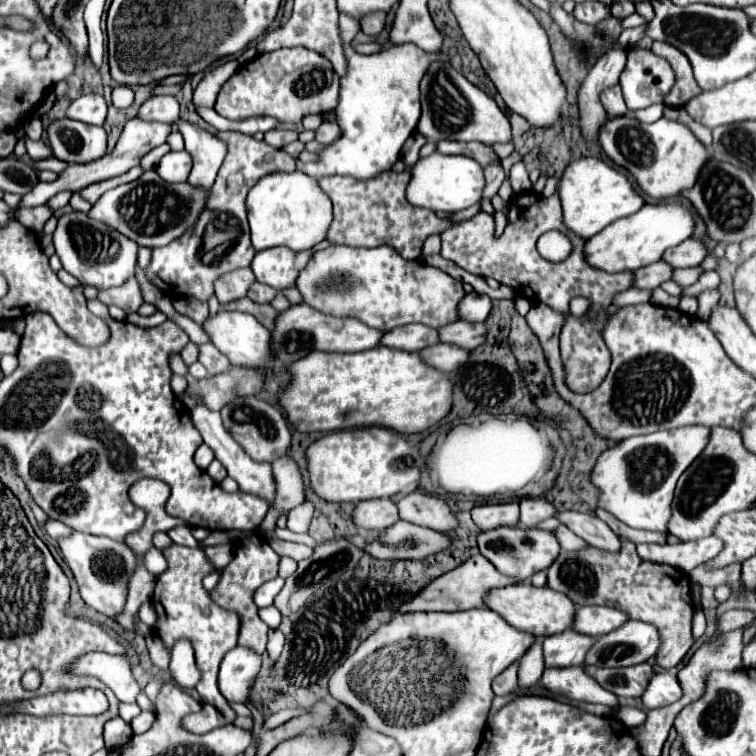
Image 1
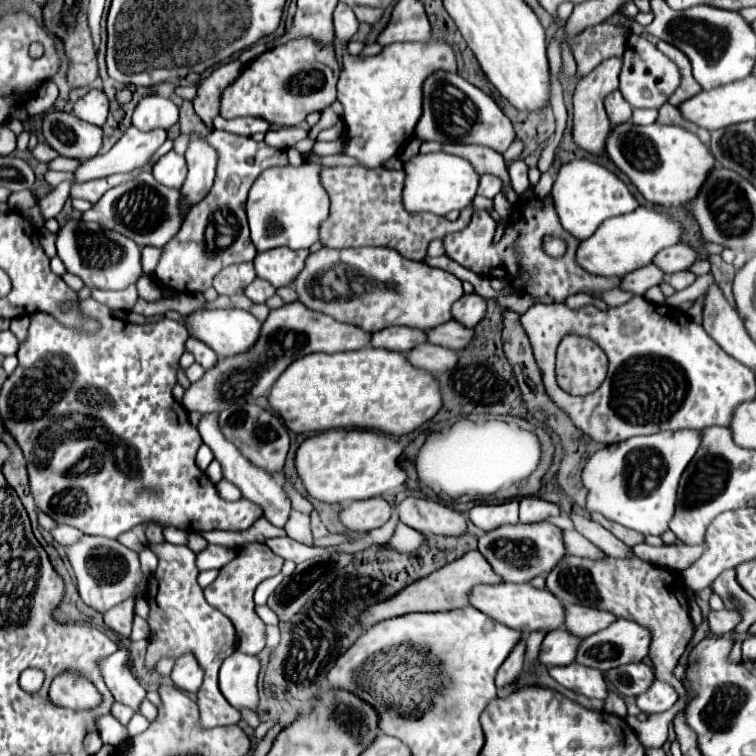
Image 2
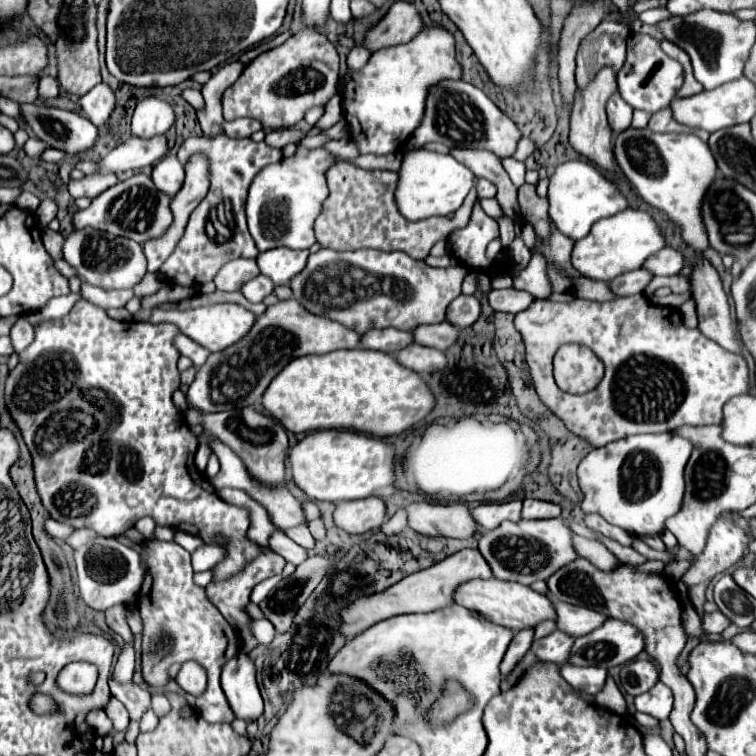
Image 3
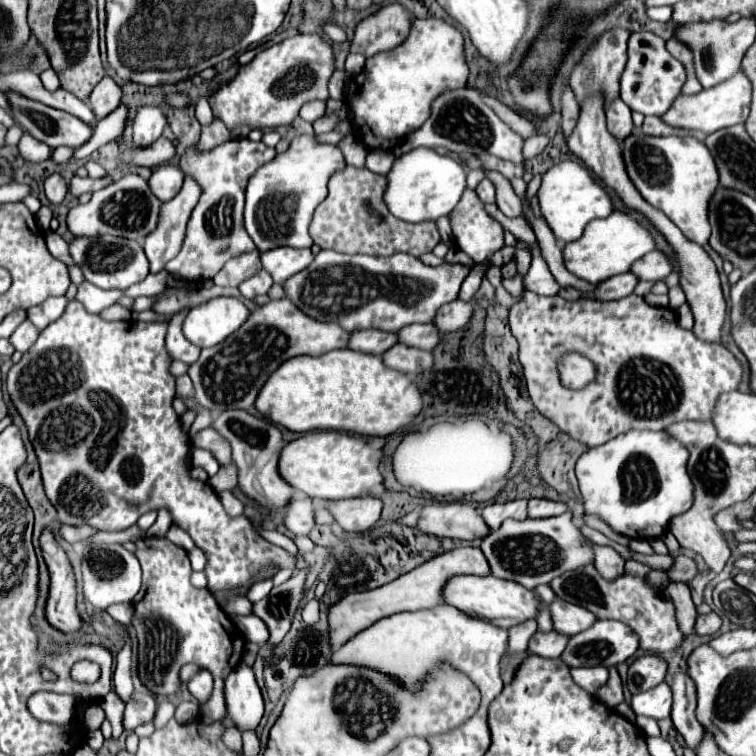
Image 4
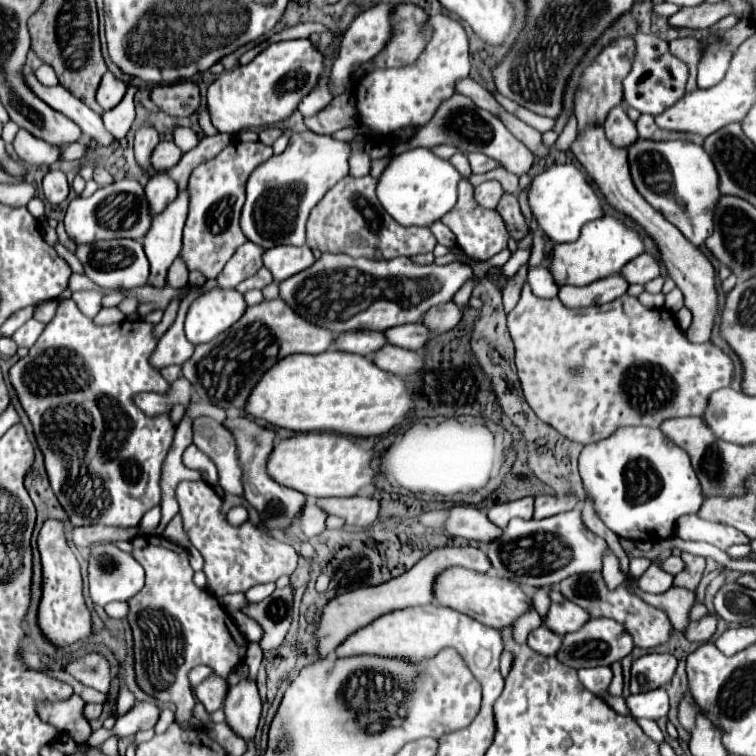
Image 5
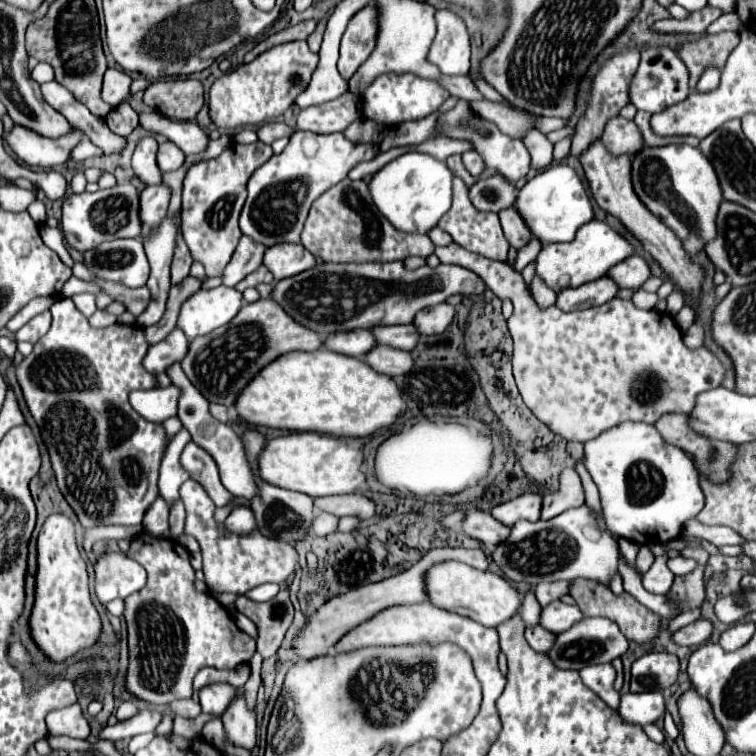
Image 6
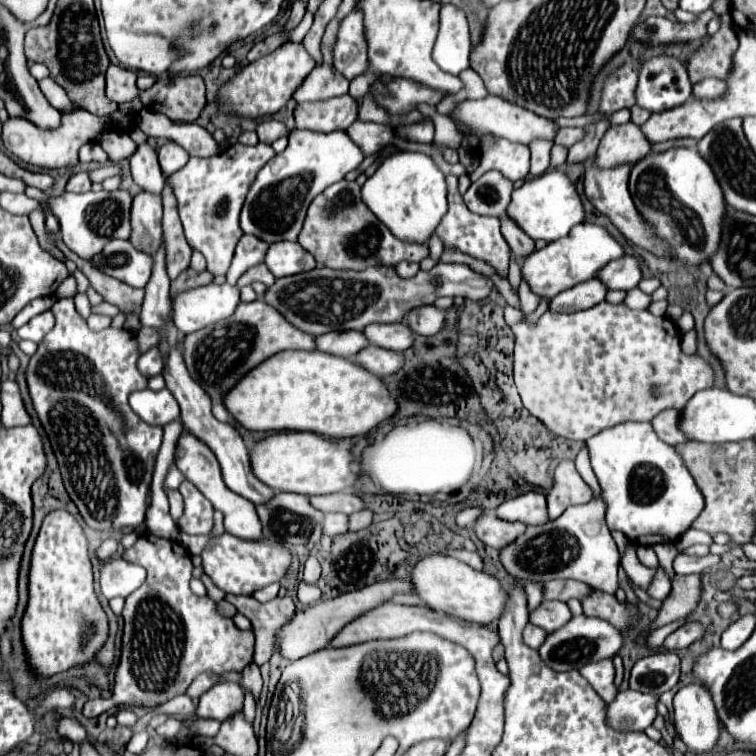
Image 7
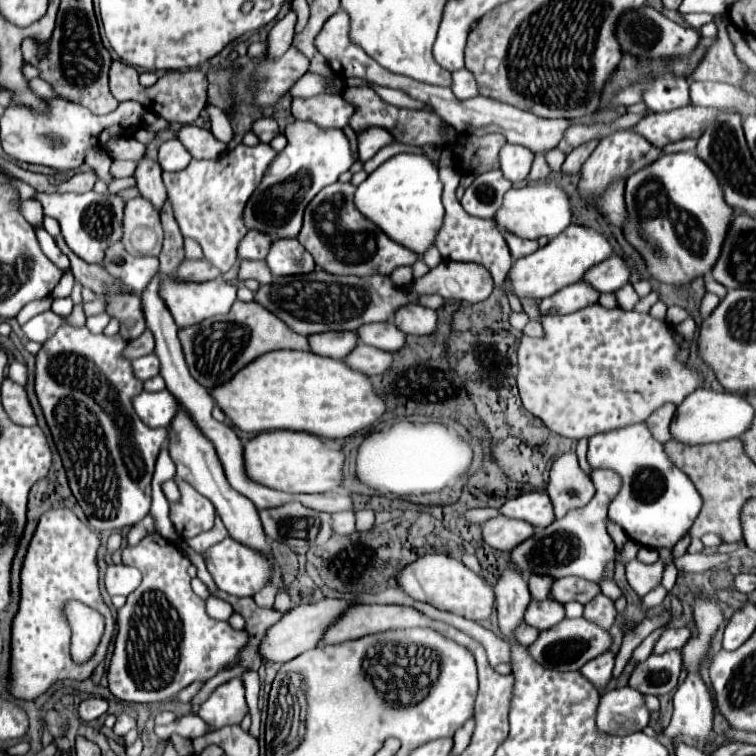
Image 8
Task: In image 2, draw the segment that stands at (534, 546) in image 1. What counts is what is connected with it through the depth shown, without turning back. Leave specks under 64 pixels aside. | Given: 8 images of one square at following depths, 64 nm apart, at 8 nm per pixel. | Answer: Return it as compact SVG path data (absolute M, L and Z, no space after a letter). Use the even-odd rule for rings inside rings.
M550 522L534 524L504 524L480 538L480 552L504 582L530 582L536 576L548 574L566 554L562 530Z

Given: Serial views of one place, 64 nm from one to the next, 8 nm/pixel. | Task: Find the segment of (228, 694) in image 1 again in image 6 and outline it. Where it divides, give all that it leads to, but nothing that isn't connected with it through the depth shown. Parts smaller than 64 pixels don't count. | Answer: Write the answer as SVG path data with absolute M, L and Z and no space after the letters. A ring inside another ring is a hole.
M238 694L238 698L230 704L230 710L224 712L222 722L224 722L226 740L232 746L254 750L254 746L256 746L256 714L254 714L254 710L246 708L242 694Z

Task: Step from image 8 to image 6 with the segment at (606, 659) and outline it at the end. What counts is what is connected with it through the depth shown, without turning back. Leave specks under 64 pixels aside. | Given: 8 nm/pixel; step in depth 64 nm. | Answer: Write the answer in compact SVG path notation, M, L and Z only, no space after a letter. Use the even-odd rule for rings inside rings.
M602 664L602 666L586 666L580 670L582 682L594 690L610 708L618 708L620 694L614 690L614 678L616 672L612 664Z

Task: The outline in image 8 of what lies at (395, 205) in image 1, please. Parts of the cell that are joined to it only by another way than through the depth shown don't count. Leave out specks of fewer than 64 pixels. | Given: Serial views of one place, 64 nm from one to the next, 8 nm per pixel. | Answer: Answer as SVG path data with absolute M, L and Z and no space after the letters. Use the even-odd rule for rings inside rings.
M334 182L314 196L314 202L306 208L304 224L298 234L298 242L306 244L306 250L314 256L316 266L328 274L342 276L370 276L392 274L398 266L412 266L418 256L408 248L392 242L378 226L366 220L352 204L356 186Z

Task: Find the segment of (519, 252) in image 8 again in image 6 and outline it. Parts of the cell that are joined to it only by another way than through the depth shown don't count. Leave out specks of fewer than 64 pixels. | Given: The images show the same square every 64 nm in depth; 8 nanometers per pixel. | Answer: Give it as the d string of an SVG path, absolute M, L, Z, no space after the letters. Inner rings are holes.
M508 208L504 212L498 214L500 216L500 224L502 224L502 232L506 236L506 240L510 242L512 248L520 250L522 246L526 246L532 240L530 230L526 228L524 220L520 218L520 214L514 208Z

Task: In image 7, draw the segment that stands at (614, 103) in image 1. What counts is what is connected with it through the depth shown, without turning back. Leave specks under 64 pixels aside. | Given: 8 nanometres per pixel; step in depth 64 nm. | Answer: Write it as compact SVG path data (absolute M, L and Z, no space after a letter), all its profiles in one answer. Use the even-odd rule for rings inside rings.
M634 122L610 126L600 140L600 146L596 150L594 164L598 168L614 168L620 164L630 164L638 158L646 158L650 154L650 142L642 134L642 130Z

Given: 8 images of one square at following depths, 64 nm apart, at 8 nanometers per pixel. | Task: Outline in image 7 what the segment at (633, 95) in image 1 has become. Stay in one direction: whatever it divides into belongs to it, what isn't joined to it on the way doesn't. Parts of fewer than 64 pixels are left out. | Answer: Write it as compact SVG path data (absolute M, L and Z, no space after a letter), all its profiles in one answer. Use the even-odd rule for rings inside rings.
M652 56L640 68L636 104L648 112L664 112L692 96L686 68L670 56Z

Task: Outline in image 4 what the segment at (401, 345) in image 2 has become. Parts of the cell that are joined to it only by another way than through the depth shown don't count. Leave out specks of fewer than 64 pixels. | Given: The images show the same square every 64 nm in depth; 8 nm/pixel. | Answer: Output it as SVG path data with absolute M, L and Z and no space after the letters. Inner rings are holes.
M360 330L358 334L350 334L350 344L348 348L364 354L376 354L380 356L386 352L390 346L394 346L396 334L392 332L382 332L382 330Z

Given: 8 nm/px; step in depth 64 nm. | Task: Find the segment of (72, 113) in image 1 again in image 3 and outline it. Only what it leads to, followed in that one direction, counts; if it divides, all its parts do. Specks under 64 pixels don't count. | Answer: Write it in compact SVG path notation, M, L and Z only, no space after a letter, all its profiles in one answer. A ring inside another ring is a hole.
M100 82L96 84L86 96L82 96L78 100L80 108L82 108L82 114L98 128L102 128L110 114L114 112L114 106L116 106L116 98L114 98L114 92L112 88L106 84L106 82Z

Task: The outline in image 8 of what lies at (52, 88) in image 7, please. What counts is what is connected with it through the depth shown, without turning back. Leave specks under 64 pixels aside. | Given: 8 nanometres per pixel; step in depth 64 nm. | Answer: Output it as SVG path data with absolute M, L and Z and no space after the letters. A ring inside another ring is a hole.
M40 78L28 80L28 86L30 86L30 90L34 90L34 94L38 94L38 96L42 96L42 98L56 98L56 96L58 96L58 94L52 90L52 86L50 86L48 82L40 80Z

